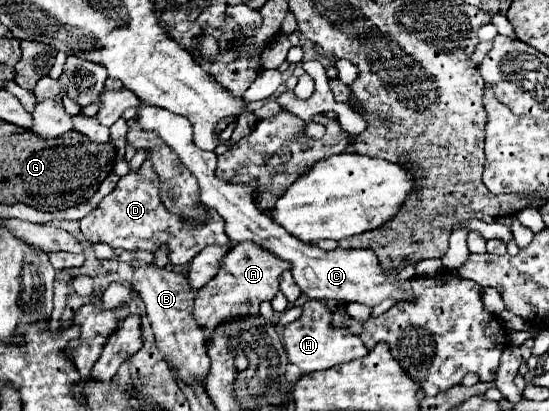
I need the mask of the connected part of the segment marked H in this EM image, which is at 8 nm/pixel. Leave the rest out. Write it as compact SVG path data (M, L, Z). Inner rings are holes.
M308 299L302 305L300 319L296 319L294 323L290 323L284 329L282 341L284 341L284 347L286 347L288 361L292 365L300 367L304 373L330 369L334 365L364 357L368 353L368 349L364 347L364 343L360 341L358 335L352 335L348 329L338 329L338 327L332 325L332 315L330 315L330 309L328 309L326 303L312 301L312 299Z

